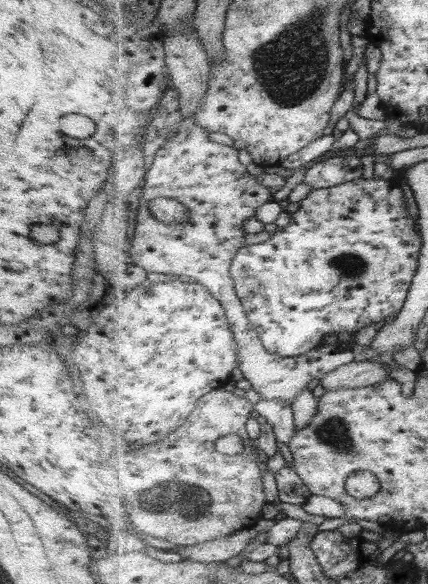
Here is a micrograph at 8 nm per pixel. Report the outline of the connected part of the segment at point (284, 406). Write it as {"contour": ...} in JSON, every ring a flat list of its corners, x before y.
{"contour":[[280,399,263,400,254,403,254,411,263,416,273,429,273,436,289,447,293,436,298,432,293,419,291,403]]}

